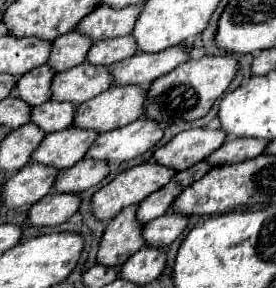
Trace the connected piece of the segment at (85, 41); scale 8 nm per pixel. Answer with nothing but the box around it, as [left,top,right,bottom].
[47,32,93,72]

